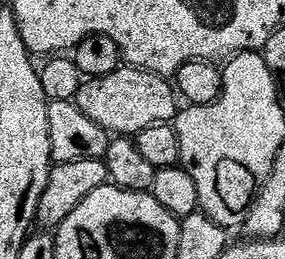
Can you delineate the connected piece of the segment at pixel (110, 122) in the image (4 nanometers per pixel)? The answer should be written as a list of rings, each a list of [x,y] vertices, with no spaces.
[[[121,67],[113,75],[84,80],[74,103],[111,135],[138,135],[145,127],[174,122],[181,108],[177,90],[168,78],[134,67]]]

